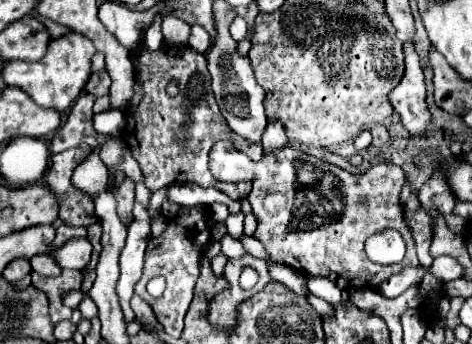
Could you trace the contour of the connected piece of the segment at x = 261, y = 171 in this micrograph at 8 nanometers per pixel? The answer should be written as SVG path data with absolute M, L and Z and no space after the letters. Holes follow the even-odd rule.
M228 139L218 141L210 151L210 171L218 181L238 183L248 181L248 178L252 181L248 201L258 217L254 237L268 247L274 261L286 263L302 273L306 271L310 275L328 277L340 289L348 289L350 285L358 283L362 287L378 287L378 283L398 273L402 267L418 265L412 233L406 227L404 211L398 203L398 195L404 185L404 171L400 167L380 163L364 175L352 175L308 153L294 151L292 147L286 147L274 155L264 155L264 159L256 165L252 163L254 161L242 151L236 151ZM384 229L398 231L406 241L404 263L378 265L366 257L364 241ZM352 265L364 265L368 275L354 275ZM346 271L352 271L352 275L346 277Z

